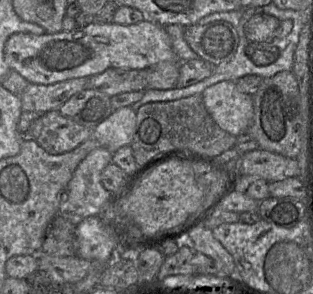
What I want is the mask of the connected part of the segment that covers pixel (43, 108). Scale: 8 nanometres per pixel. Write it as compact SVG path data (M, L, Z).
M90 77L73 78L50 85L30 84L20 95L22 111L45 114L59 111L74 94L87 88Z

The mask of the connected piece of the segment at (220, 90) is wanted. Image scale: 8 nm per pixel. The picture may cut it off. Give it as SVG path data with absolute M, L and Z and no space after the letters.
M221 81L202 92L204 105L215 123L238 137L247 132L254 117L253 96L242 92L235 81Z

